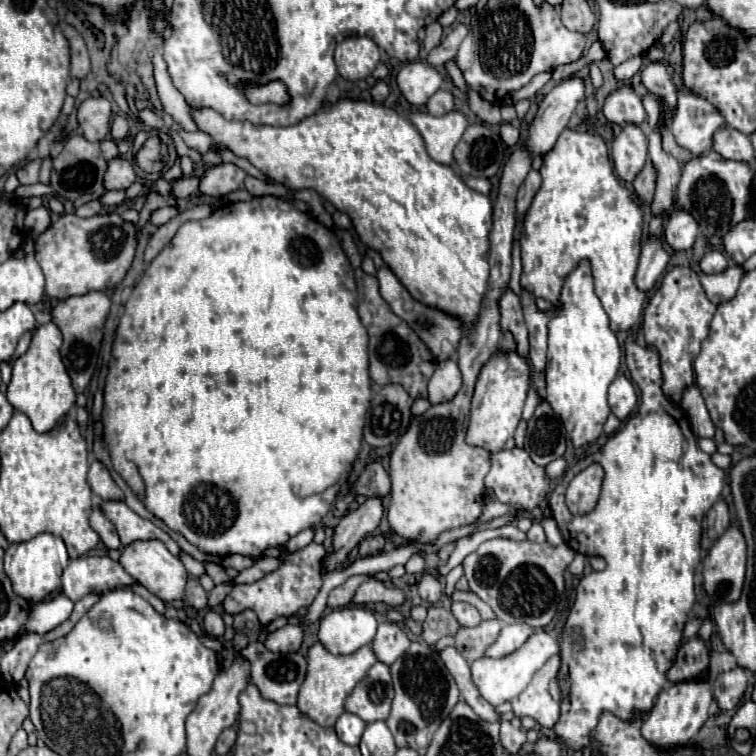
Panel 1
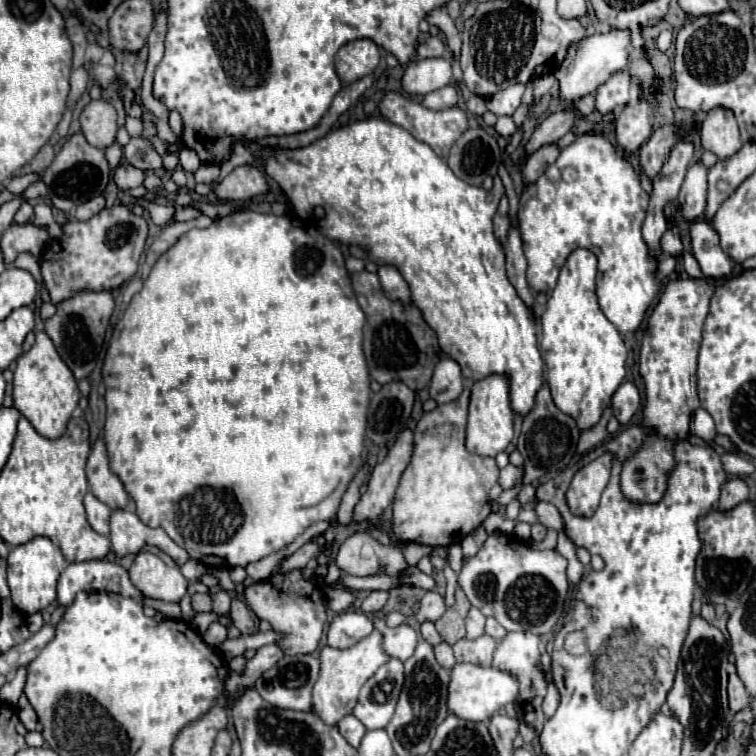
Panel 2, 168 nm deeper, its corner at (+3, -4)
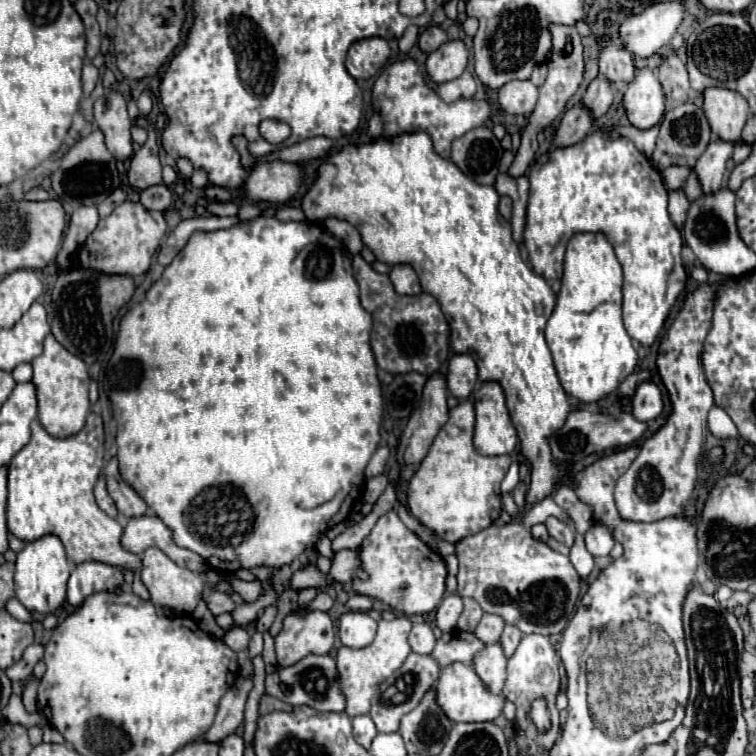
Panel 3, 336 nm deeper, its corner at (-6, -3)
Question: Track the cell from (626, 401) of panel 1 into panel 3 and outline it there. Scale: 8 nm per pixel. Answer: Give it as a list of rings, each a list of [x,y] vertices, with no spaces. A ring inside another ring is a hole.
[[[643,381],[641,385],[637,385],[635,395],[631,397],[631,415],[637,421],[651,421],[659,417],[661,411],[663,411],[663,399],[659,387],[651,381]]]

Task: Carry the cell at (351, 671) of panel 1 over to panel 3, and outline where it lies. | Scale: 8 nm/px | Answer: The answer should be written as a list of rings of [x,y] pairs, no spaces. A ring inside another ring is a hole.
[[[395,617],[393,621],[379,621],[377,637],[371,645],[367,645],[363,649],[341,647],[337,651],[335,659],[337,659],[337,671],[339,671],[339,685],[341,685],[341,693],[345,697],[345,713],[349,717],[369,713],[369,701],[371,701],[375,689],[379,687],[379,683],[383,679],[391,677],[391,673],[403,665],[403,661],[411,653],[411,647],[407,643],[411,625],[413,623],[407,617]]]

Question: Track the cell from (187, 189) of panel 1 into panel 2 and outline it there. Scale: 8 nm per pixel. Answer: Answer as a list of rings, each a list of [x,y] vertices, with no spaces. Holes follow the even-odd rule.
[[[202,164],[200,170],[198,170],[194,176],[196,176],[196,182],[212,184],[212,182],[216,182],[218,176],[220,176],[220,166],[214,166],[214,164]]]

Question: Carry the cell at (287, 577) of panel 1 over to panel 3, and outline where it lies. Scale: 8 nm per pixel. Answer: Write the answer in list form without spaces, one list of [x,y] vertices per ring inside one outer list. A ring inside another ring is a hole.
[[[291,611],[283,619],[283,629],[275,639],[275,651],[277,651],[277,663],[279,667],[295,665],[299,659],[303,659],[309,653],[325,655],[331,651],[335,643],[335,627],[329,617],[329,613],[323,611],[309,611],[307,615],[299,615],[297,611]]]

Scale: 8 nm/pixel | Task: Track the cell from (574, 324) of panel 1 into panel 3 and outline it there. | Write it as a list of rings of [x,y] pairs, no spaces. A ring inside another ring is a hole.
[[[577,233],[569,241],[561,291],[545,337],[565,393],[581,403],[605,401],[637,367],[637,351],[621,319],[621,283],[623,271],[605,235]]]

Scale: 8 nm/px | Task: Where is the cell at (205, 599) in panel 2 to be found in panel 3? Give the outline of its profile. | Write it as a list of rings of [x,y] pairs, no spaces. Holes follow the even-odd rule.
[[[211,591],[207,597],[205,597],[205,603],[209,607],[209,611],[213,615],[221,615],[221,613],[231,613],[235,609],[235,603],[231,601],[231,597],[227,593],[221,593],[221,591]]]

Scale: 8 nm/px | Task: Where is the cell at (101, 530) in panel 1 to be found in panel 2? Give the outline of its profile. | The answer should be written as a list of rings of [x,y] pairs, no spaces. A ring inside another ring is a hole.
[[[90,492],[84,496],[84,508],[86,508],[86,514],[88,514],[88,524],[96,532],[108,534],[108,520],[110,520],[112,510],[104,502],[100,502],[96,496],[92,496]]]

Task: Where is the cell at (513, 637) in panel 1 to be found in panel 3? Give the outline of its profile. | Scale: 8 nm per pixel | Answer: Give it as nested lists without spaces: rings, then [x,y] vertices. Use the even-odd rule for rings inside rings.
[[[525,635],[517,651],[507,659],[507,681],[503,689],[503,695],[517,705],[517,717],[513,723],[515,735],[527,737],[529,741],[535,741],[539,747],[549,751],[555,739],[559,737],[559,711],[555,709],[557,693],[559,693],[559,657],[553,643],[549,641],[549,637],[543,637],[543,635]],[[539,697],[547,701],[547,709],[551,713],[551,729],[547,729],[545,733],[541,733],[529,717],[531,703]]]

